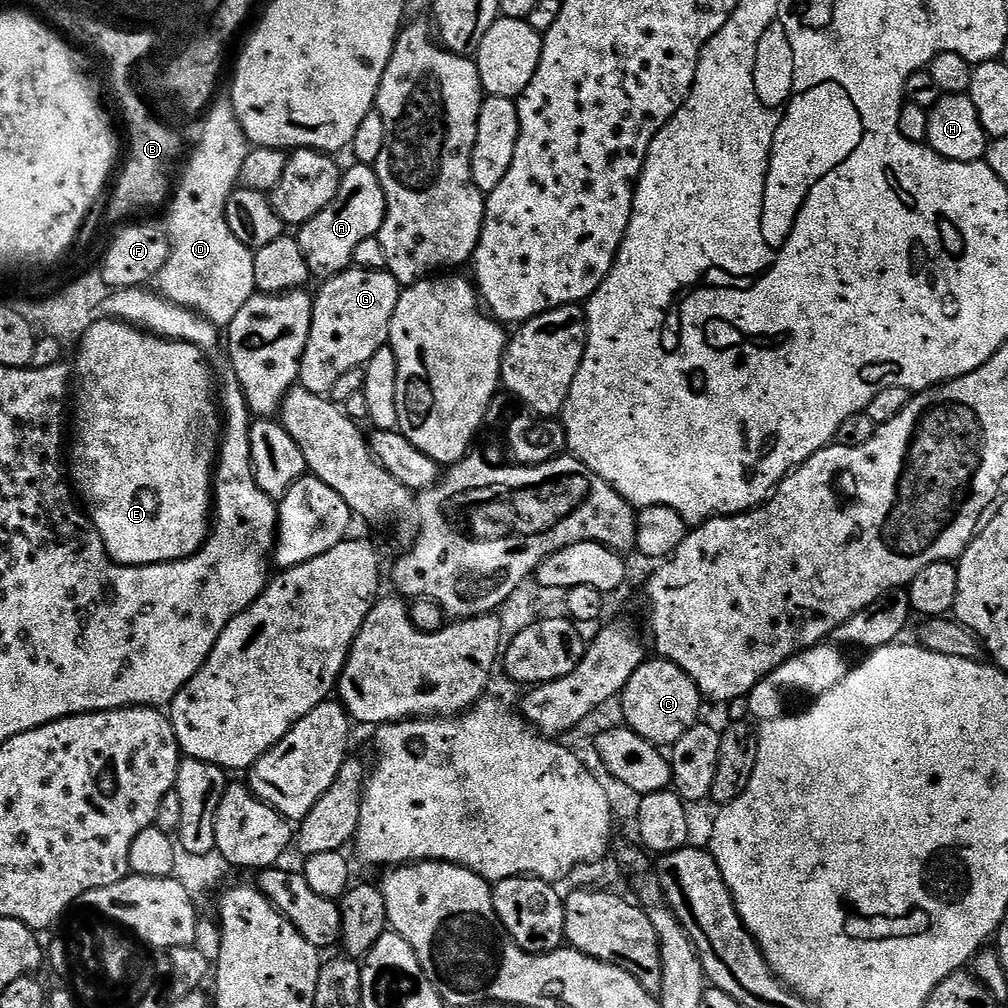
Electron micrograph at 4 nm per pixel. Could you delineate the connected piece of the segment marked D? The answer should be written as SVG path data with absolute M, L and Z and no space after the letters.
M231 99L219 100L207 109L200 141L188 165L187 160L183 165L170 197L166 231L172 242L172 253L166 266L156 275L154 284L159 295L191 312L200 313L224 330L257 291L253 249L238 242L234 230L230 230L230 222L226 222L226 202L240 184L250 145Z

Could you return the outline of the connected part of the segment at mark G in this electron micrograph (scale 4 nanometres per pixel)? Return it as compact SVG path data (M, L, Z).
M349 266L346 271L337 276L327 277L320 288L320 293L315 293L312 302L312 325L310 338L306 342L306 350L302 354L300 363L299 387L310 390L310 394L328 396L334 390L334 382L342 378L349 370L363 368L388 344L390 322L394 322L394 310L398 310L398 298L402 285L386 270L375 272L372 268L356 268Z

